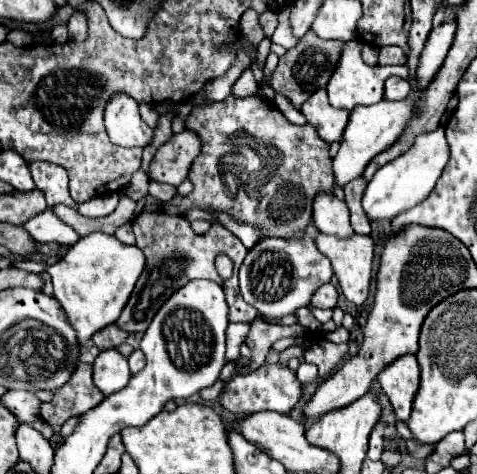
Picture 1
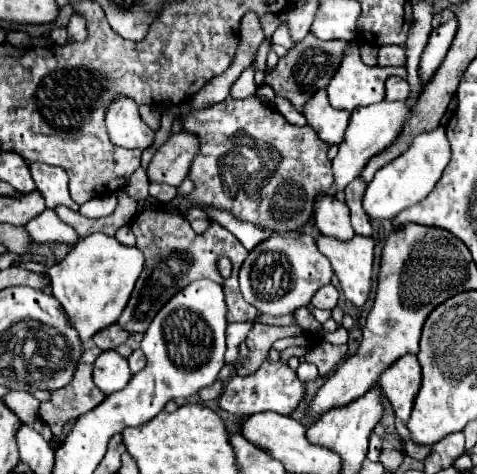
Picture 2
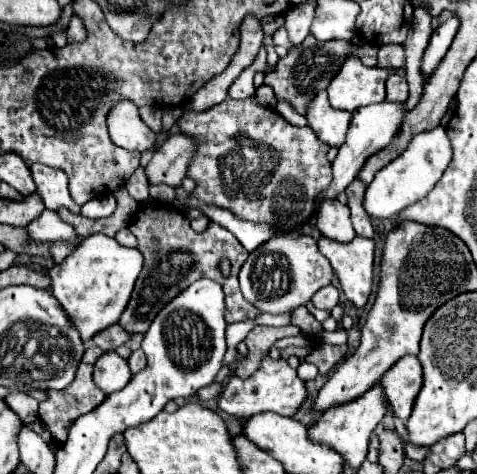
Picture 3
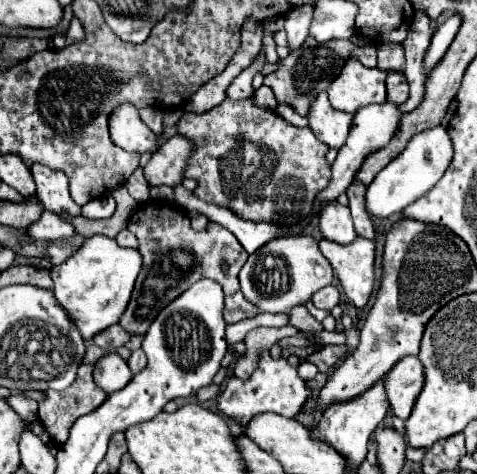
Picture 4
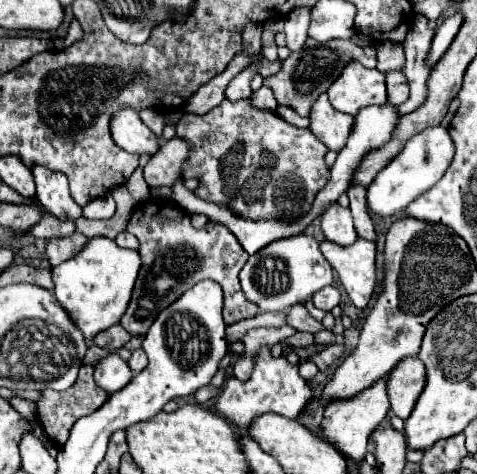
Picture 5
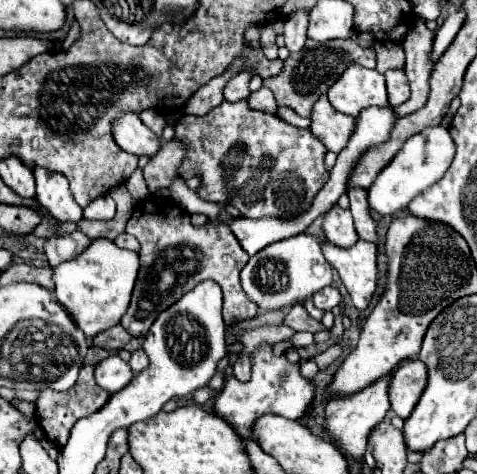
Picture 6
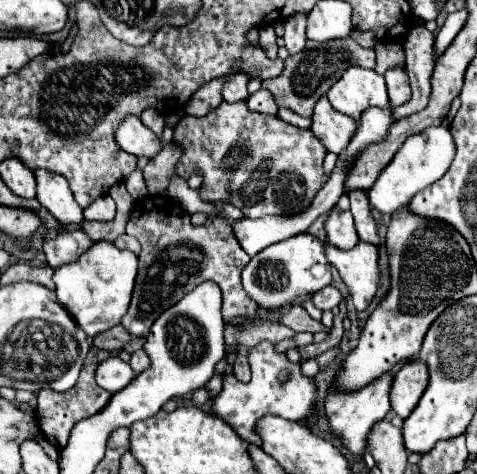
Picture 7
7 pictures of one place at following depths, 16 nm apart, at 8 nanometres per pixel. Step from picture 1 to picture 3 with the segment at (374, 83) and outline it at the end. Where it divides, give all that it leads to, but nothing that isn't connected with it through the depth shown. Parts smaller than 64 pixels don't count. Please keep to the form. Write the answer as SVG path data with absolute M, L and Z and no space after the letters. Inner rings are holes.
M356 54L348 56L340 68L340 74L328 86L328 98L332 108L356 112L362 106L384 102L384 80L392 70L368 68L360 64Z

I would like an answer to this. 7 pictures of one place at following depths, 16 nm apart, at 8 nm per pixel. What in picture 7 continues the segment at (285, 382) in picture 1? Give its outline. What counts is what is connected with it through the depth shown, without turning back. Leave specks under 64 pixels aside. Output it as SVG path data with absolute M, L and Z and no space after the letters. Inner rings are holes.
M268 340L258 342L248 352L248 362L252 366L252 382L242 384L234 374L224 374L222 378L222 392L218 398L214 398L212 404L212 416L226 420L236 434L242 436L242 440L256 444L260 448L262 440L256 434L256 424L260 418L272 414L280 416L290 422L316 422L318 410L316 410L316 384L314 378L306 378L300 370L300 364L290 362L286 354L278 354L274 344ZM280 370L290 370L290 380L286 384L280 384L278 374Z

